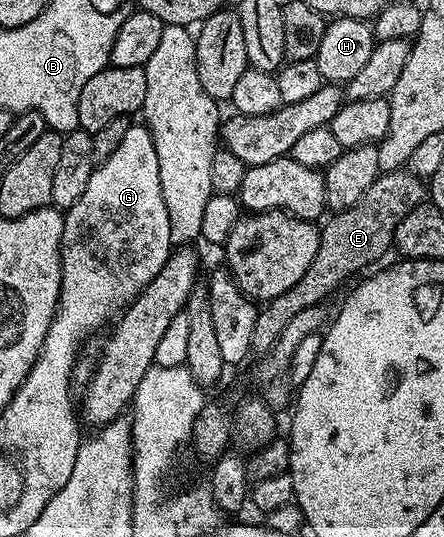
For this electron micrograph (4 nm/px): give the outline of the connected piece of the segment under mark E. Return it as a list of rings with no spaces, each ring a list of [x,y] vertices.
[[[400,168],[392,173],[379,175],[376,183],[372,183],[372,187],[364,191],[364,199],[360,199],[360,203],[350,209],[335,212],[334,218],[326,226],[321,226],[322,242],[320,247],[316,247],[316,259],[308,263],[308,271],[304,271],[302,278],[292,283],[292,287],[288,287],[284,295],[265,302],[259,308],[256,327],[252,330],[251,350],[258,355],[269,352],[276,339],[280,339],[280,331],[284,331],[284,327],[292,323],[293,317],[304,311],[304,307],[322,305],[325,297],[336,292],[349,277],[357,278],[363,271],[371,268],[369,265],[373,261],[378,261],[386,252],[391,252],[400,219],[404,219],[408,211],[423,204],[427,197],[428,189],[423,178],[415,177],[405,168]]]

